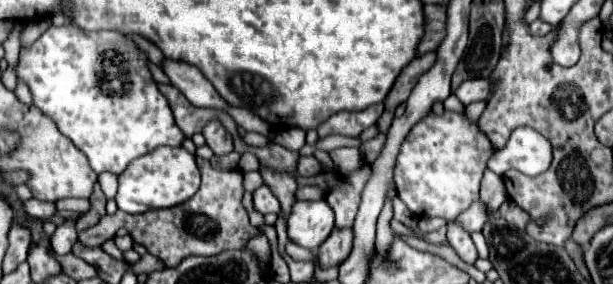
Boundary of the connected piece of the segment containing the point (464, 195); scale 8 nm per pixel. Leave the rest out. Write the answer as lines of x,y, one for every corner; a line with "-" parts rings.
444,109
442,115
436,115
430,111
410,129
408,137
404,139
400,147
400,155
394,167
394,181
396,181
398,197
406,203
406,207
414,215
442,217
446,221
454,221
462,211
466,211
478,199
480,181
486,171
488,157
492,157
492,153
496,153
496,147
488,141
488,137
484,137
484,133
480,133
478,123
470,121
464,113

